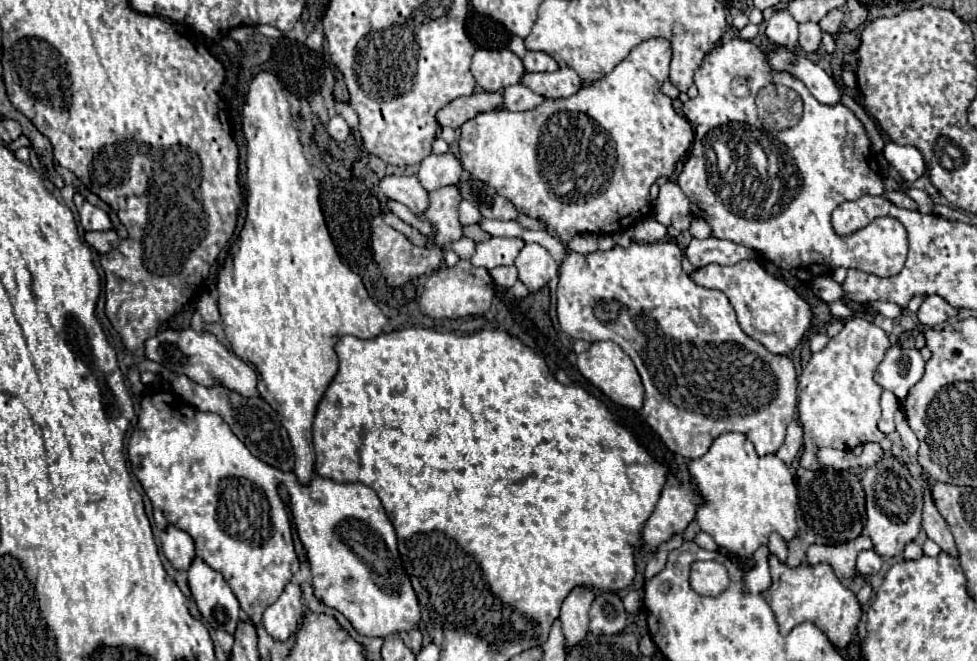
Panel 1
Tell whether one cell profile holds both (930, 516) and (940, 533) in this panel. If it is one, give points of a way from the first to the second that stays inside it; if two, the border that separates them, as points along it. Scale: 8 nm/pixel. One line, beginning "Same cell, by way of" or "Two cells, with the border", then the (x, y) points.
Same cell, by way of (930, 526)

